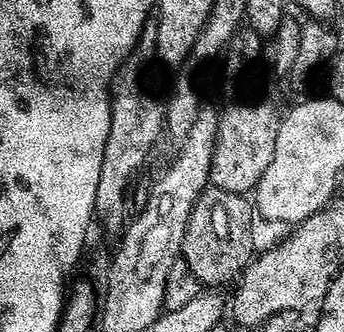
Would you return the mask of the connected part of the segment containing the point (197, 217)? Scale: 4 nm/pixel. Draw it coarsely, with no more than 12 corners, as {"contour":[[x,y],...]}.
{"contour":[[212,185],[195,201],[181,253],[204,286],[252,260],[242,194]]}

